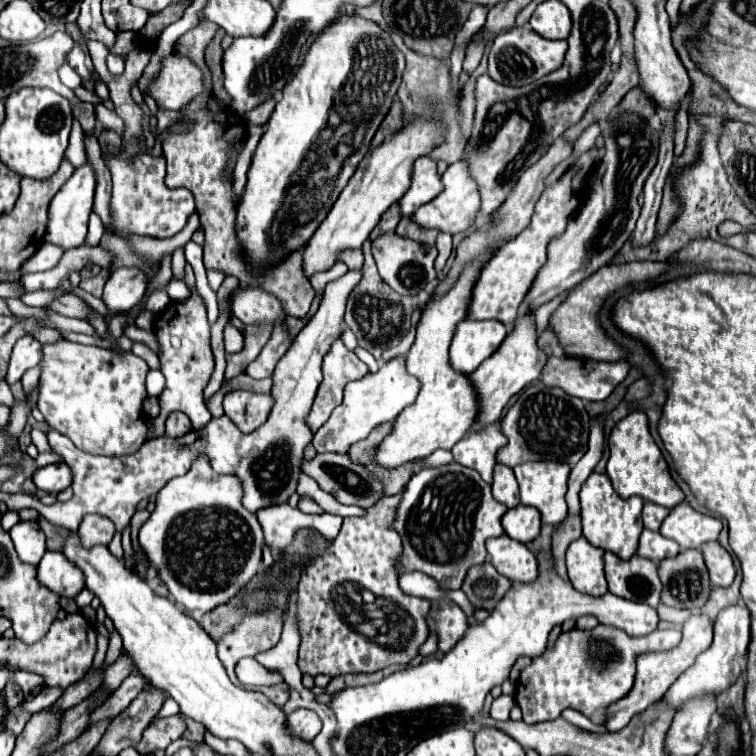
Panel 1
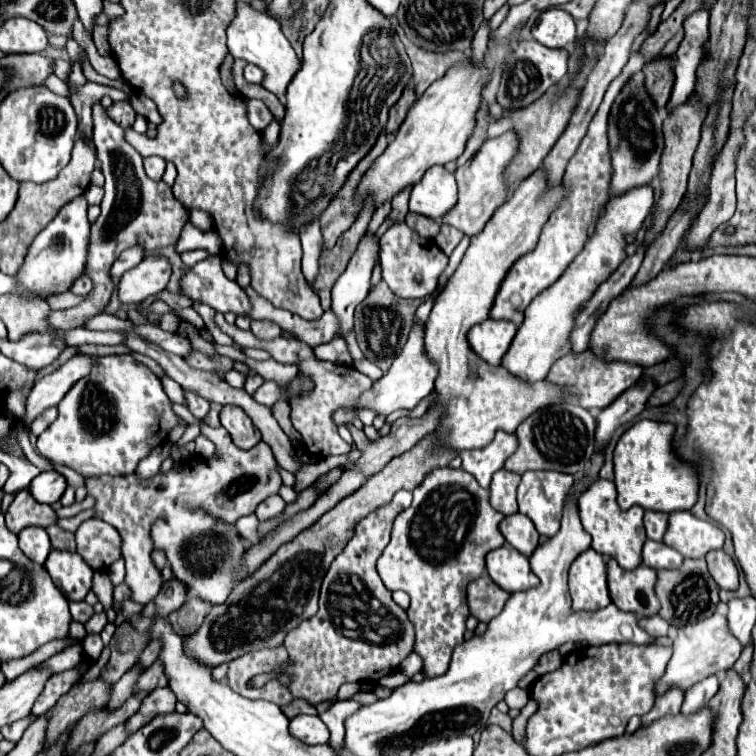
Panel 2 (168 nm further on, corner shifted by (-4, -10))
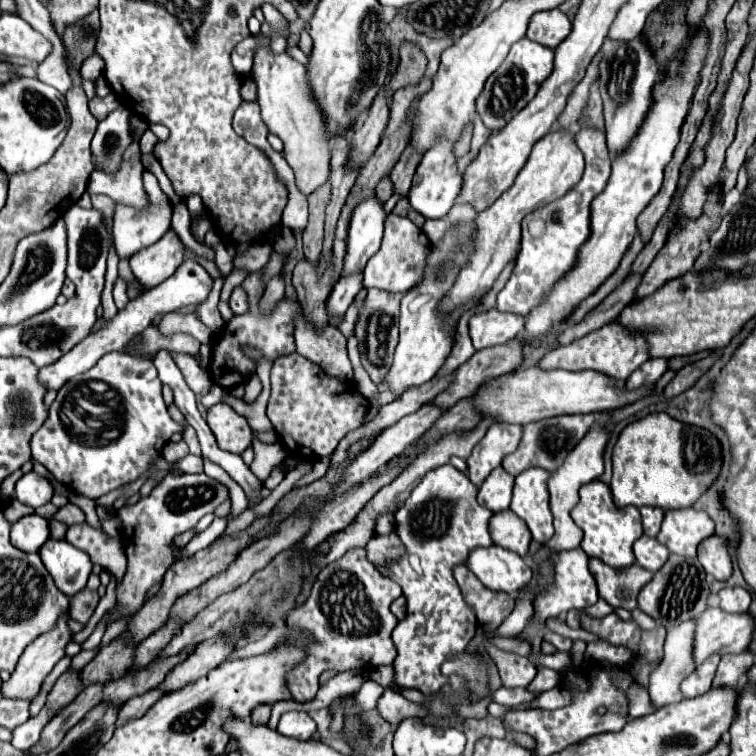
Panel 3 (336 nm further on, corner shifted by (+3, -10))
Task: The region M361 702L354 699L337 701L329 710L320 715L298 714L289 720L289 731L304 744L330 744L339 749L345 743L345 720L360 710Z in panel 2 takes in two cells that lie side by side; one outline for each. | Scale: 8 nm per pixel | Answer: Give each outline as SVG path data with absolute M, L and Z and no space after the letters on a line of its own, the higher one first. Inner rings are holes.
M354 699L337 701L329 710L320 714L322 722L330 731L329 744L331 748L339 749L345 743L345 720L360 710L361 702Z
M298 714L298 716L289 720L289 731L294 738L304 742L304 744L329 743L330 731L319 715Z

